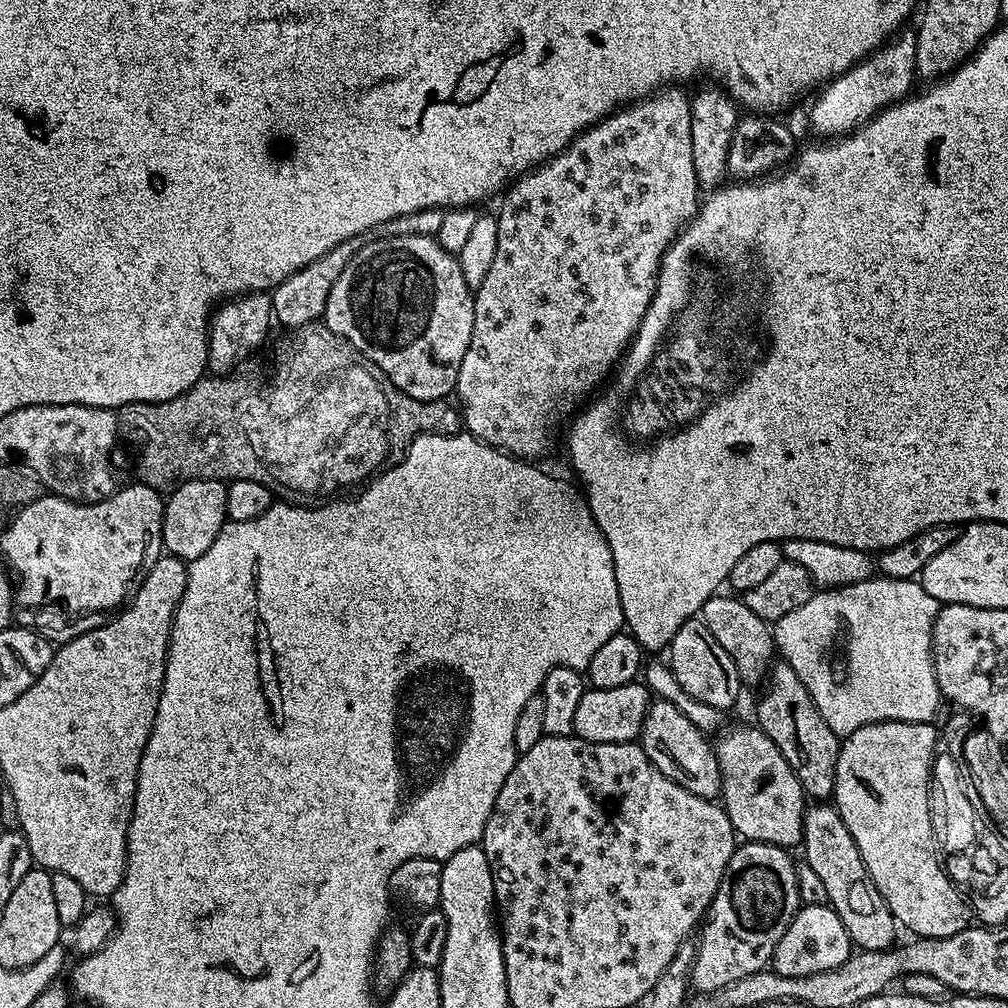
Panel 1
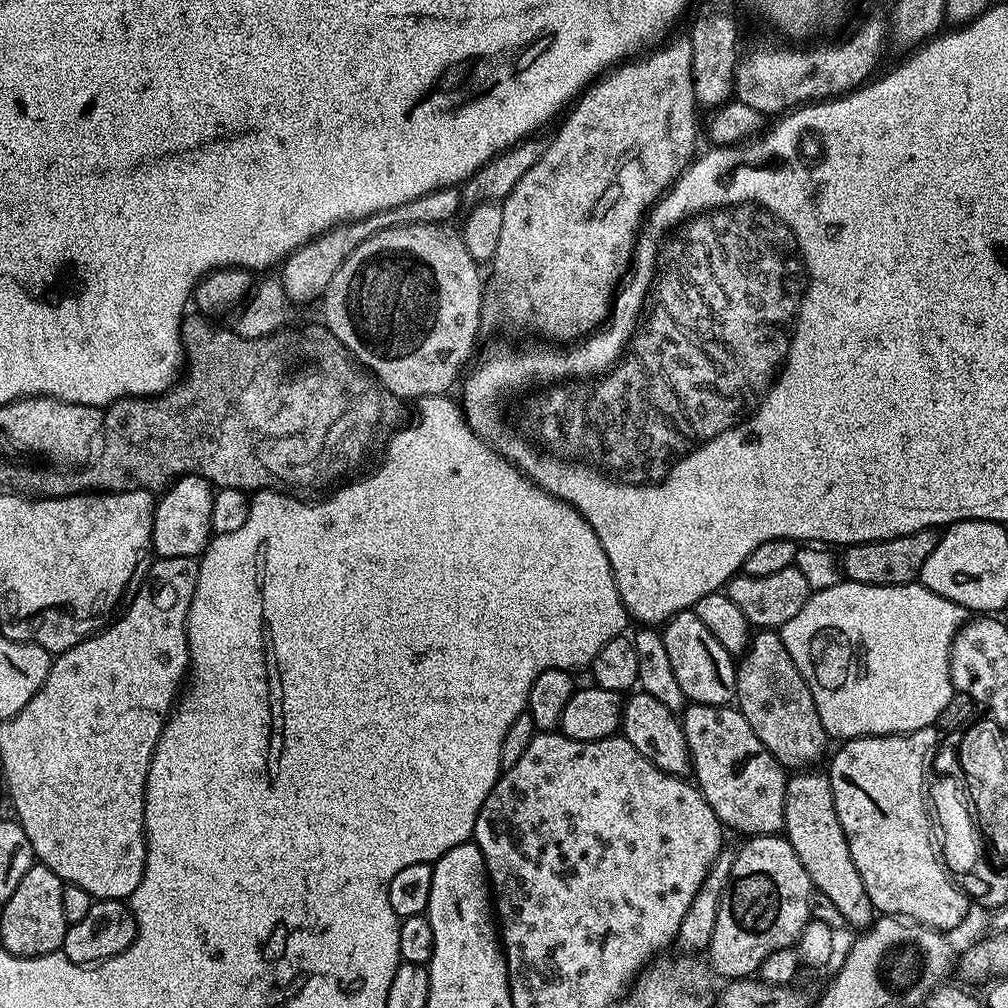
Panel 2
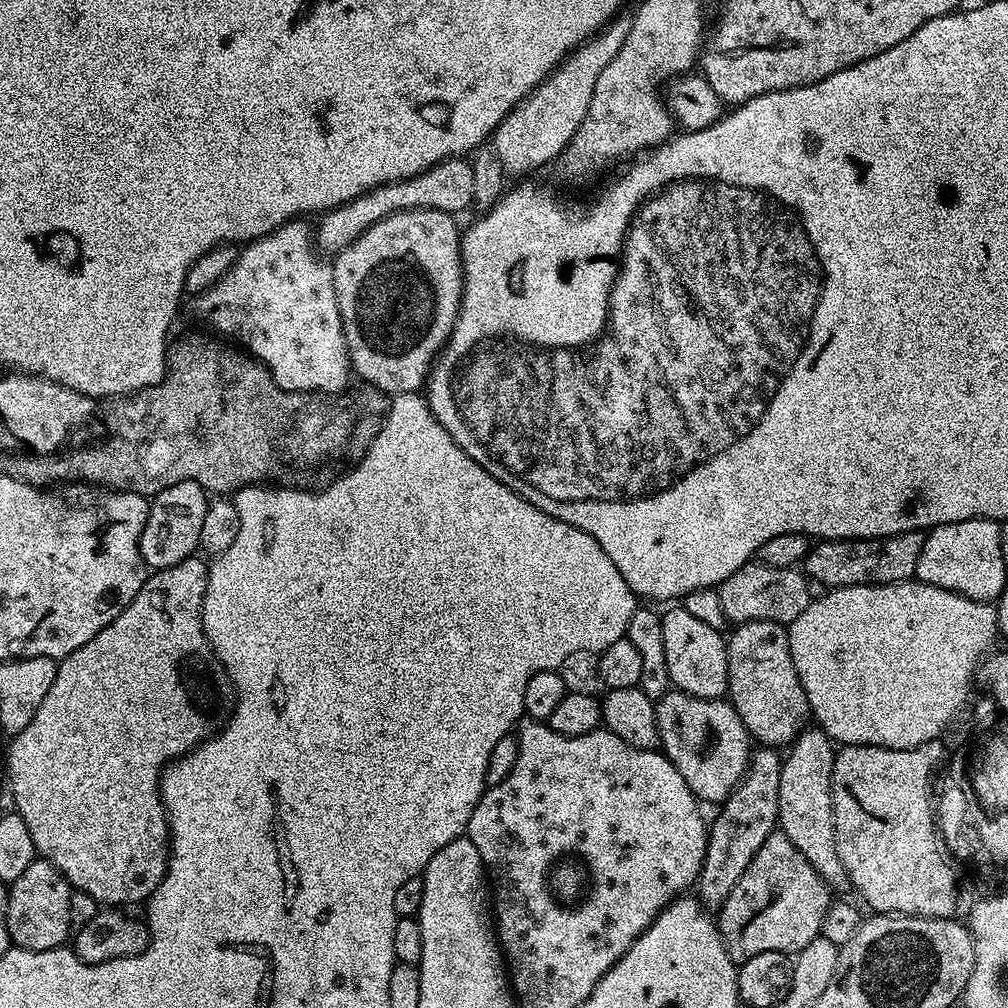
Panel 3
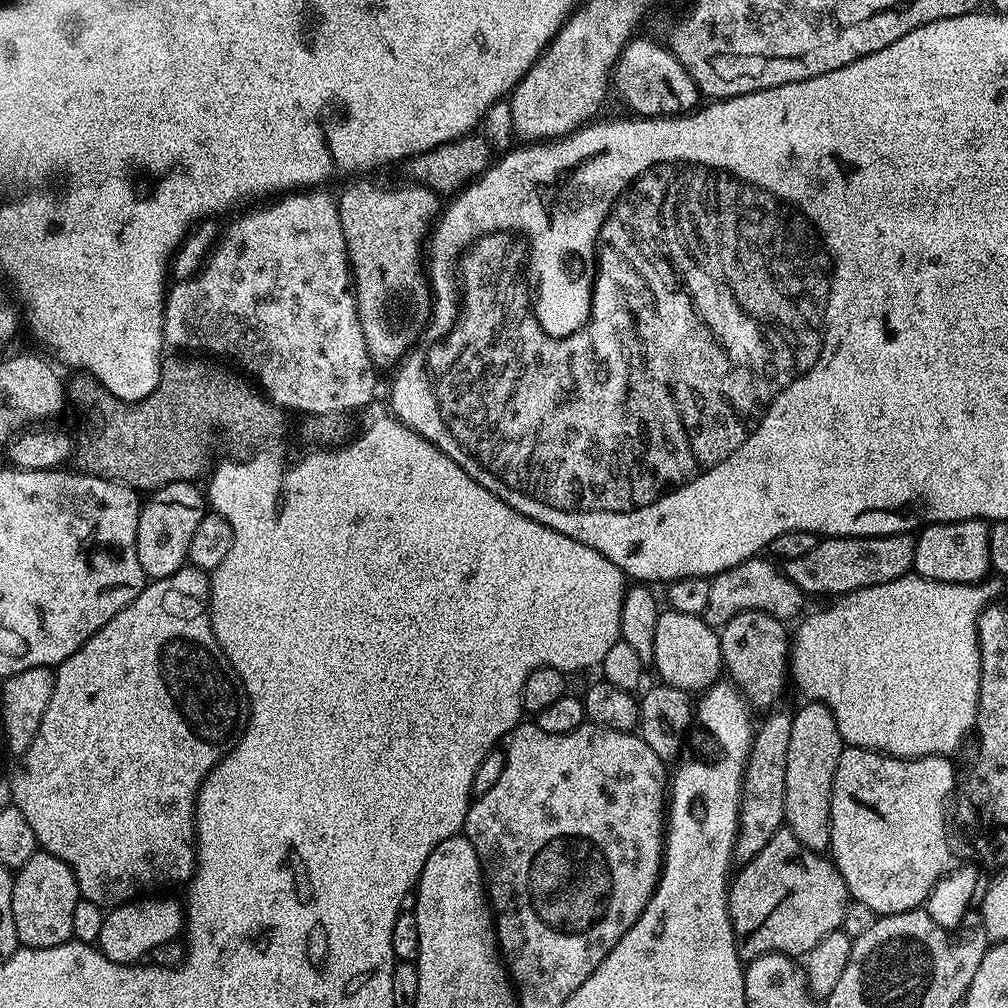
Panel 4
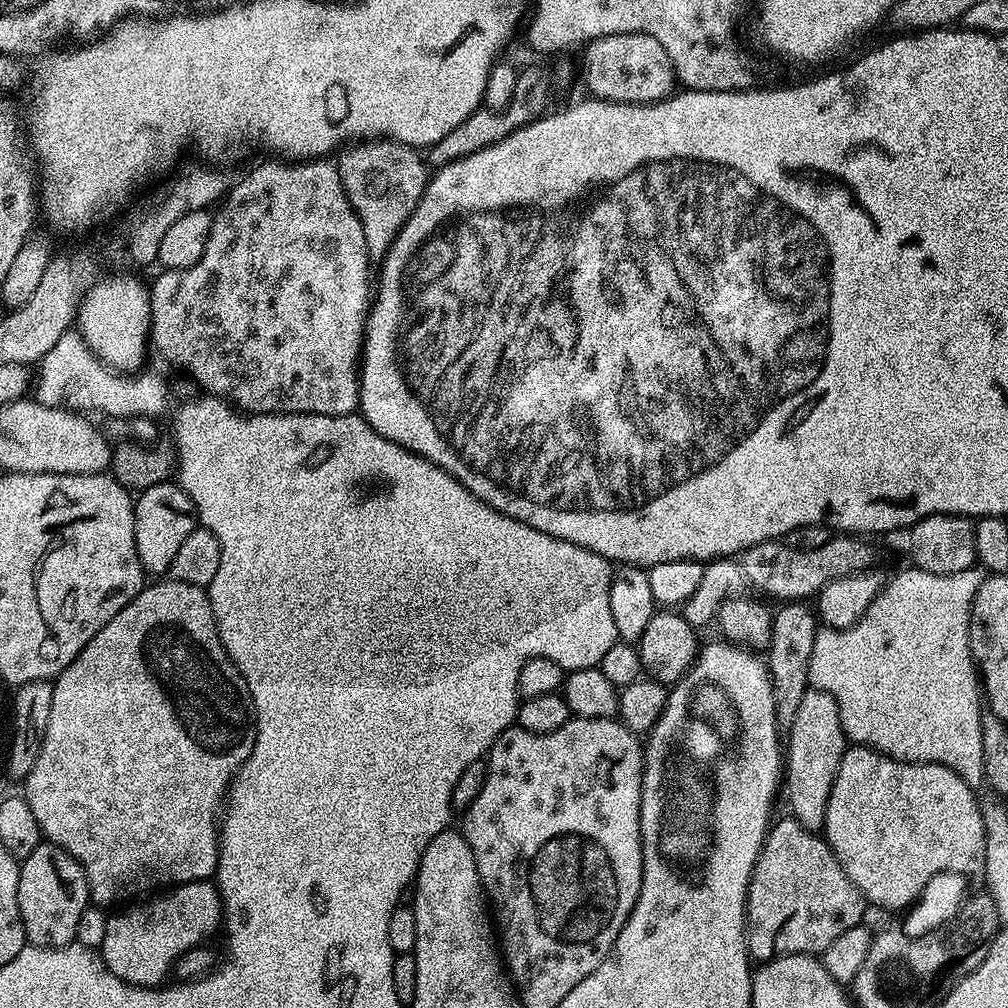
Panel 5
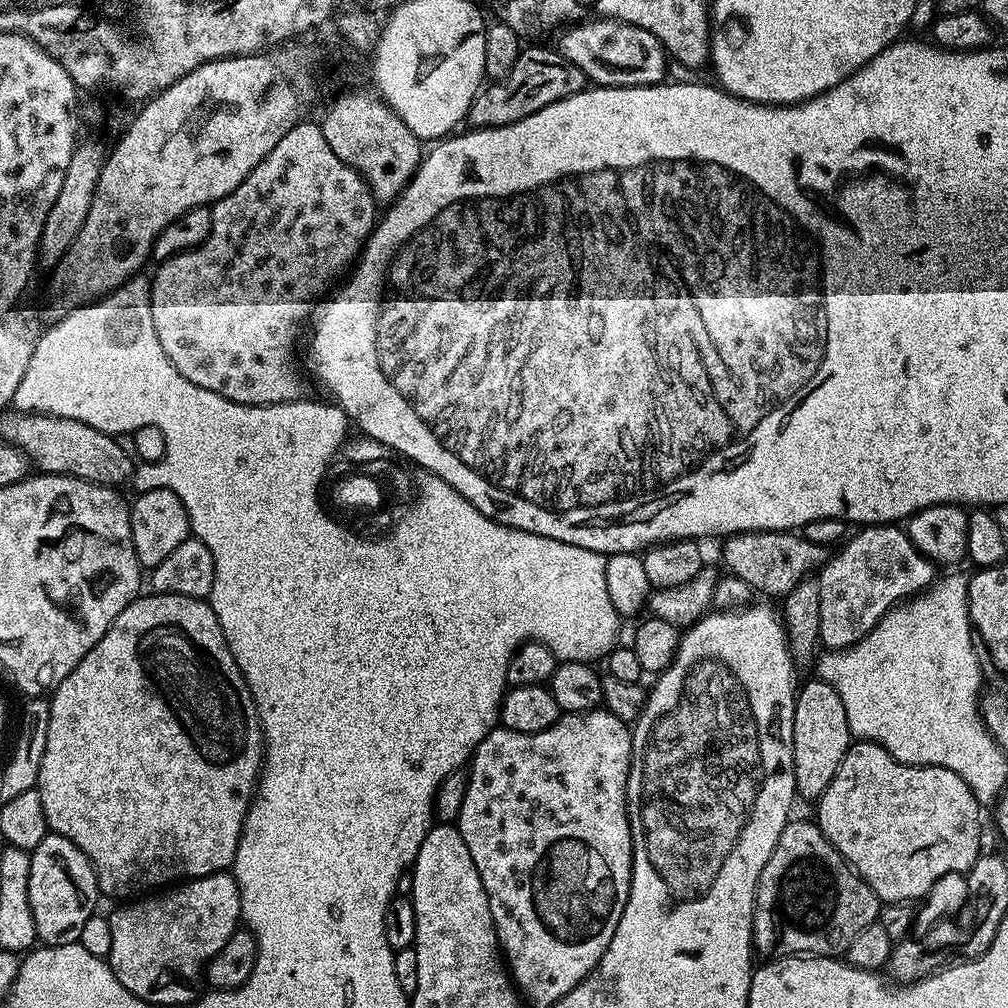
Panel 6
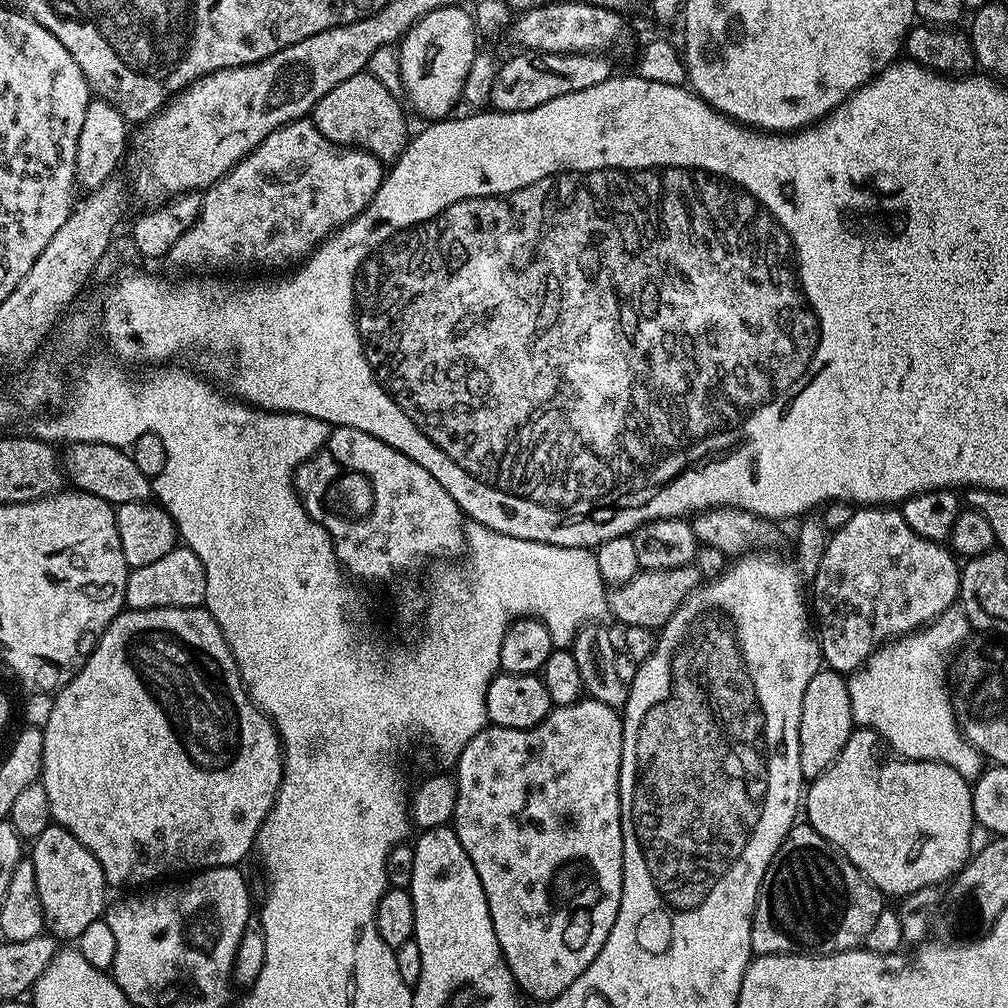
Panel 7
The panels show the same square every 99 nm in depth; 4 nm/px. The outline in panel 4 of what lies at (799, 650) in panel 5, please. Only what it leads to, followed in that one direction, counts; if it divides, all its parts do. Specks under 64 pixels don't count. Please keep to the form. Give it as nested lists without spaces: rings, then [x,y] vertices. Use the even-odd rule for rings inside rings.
[[[771,711],[764,721],[759,721],[752,740],[752,753],[748,756],[748,763],[744,765],[744,793],[740,796],[740,825],[736,835],[735,859],[740,862],[752,860],[774,838],[774,834],[785,827],[784,811],[786,810],[786,753],[790,750],[790,726],[792,712]]]

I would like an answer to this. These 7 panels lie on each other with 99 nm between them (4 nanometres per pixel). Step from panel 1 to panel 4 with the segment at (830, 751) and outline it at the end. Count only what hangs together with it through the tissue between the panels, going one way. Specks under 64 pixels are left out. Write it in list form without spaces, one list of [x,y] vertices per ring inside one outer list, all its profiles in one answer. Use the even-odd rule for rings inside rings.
[[[743,612],[734,614],[719,629],[724,668],[753,709],[775,709],[784,696],[784,687],[790,684],[790,632],[784,628],[785,621],[765,612]]]

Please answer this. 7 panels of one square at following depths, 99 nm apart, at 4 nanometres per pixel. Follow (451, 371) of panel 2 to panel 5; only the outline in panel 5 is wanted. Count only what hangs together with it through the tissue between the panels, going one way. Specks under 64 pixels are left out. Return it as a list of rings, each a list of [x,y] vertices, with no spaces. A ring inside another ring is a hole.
[[[383,138],[357,142],[345,147],[339,156],[342,186],[350,206],[362,222],[366,250],[373,261],[383,261],[392,240],[400,233],[410,214],[414,214],[416,203],[424,196],[430,179],[429,165],[417,149],[408,144],[399,144],[397,140]]]

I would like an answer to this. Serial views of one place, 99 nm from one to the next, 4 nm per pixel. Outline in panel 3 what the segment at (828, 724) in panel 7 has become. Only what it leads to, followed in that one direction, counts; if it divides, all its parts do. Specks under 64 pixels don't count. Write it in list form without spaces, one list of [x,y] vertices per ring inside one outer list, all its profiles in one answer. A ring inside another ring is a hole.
[[[809,726],[792,741],[787,752],[780,765],[779,831],[784,832],[790,842],[794,842],[796,852],[802,854],[806,862],[810,862],[812,869],[824,879],[829,889],[847,889],[848,875],[842,866],[842,858],[838,858],[836,823],[832,809],[832,771],[837,749],[823,728]]]

